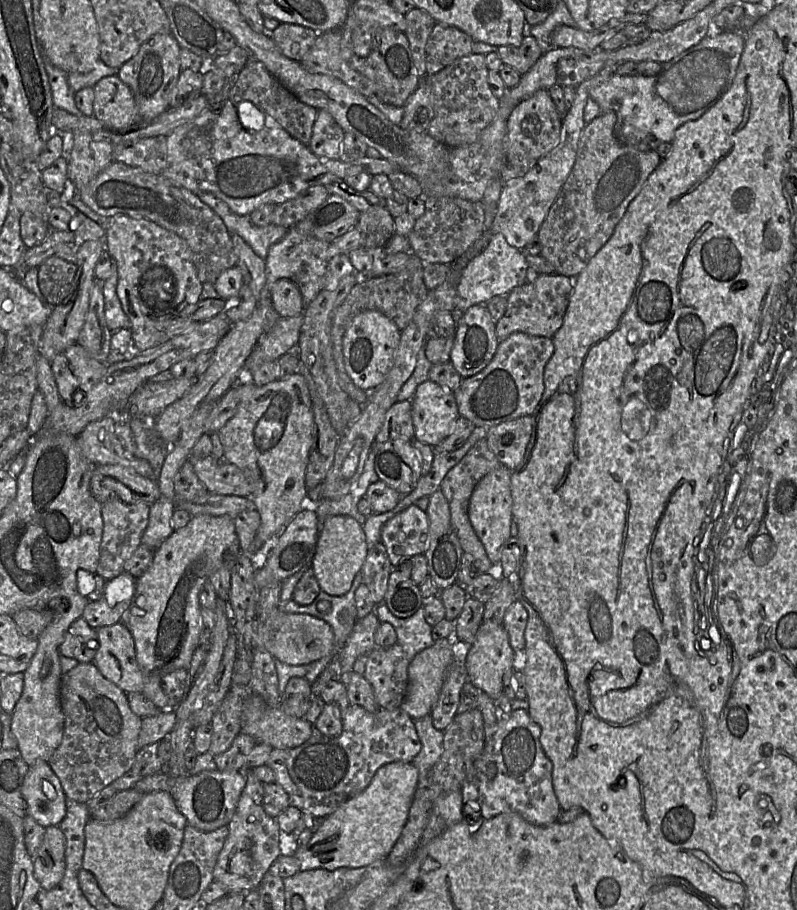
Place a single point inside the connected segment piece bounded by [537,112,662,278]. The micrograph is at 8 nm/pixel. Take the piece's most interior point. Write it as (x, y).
(607, 175)

